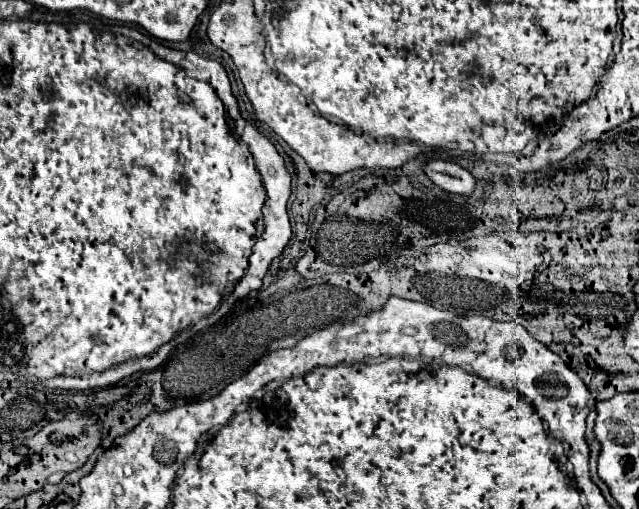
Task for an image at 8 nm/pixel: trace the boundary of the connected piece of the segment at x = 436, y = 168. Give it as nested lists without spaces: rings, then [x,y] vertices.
[[[429,160],[425,166],[427,176],[445,192],[471,196],[475,192],[477,180],[459,164],[445,162],[445,160]]]

